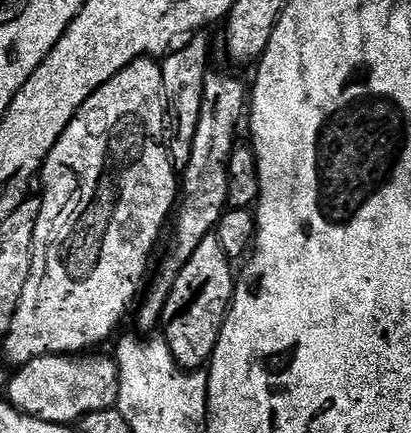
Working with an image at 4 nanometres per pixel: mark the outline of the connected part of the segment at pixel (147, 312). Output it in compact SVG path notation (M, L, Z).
M207 75L204 82L204 102L200 106L200 122L196 122L196 138L192 138L192 154L188 158L188 166L180 172L181 196L172 216L172 227L169 229L170 245L166 248L166 257L158 264L158 273L155 276L153 273L149 277L148 287L145 289L146 297L145 292L141 297L142 305L141 300L137 305L139 333L153 333L161 325L168 294L172 286L176 286L180 270L184 270L188 258L192 258L192 253L196 250L196 246L200 246L202 239L217 229L223 212L227 211L226 163L230 161L230 154L236 147L234 135L238 132L238 123L241 120L243 123L247 108L247 85L242 85L234 76Z

